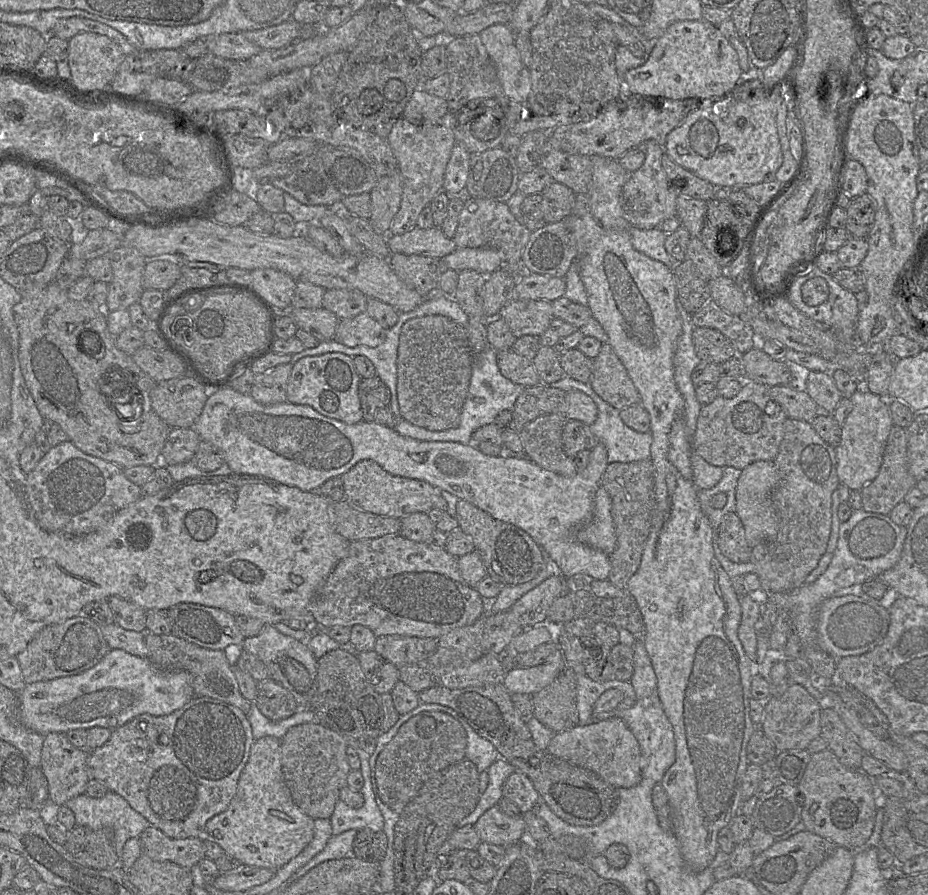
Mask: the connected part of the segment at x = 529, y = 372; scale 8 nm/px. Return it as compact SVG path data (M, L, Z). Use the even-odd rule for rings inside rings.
M514 349L497 352L497 364L501 374L515 384L527 388L542 383L532 360L518 354Z

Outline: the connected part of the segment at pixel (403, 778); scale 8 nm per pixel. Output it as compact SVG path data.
M424 711L404 723L376 760L375 779L383 803L400 814L435 773L466 758L467 734L453 716Z

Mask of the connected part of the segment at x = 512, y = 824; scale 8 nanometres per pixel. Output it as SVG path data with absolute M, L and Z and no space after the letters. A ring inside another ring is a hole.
M497 805L488 809L473 825L481 842L507 847L527 836L526 817L510 817Z

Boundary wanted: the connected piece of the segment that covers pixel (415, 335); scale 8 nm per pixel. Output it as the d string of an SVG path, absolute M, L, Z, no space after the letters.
M443 315L416 317L403 325L397 356L397 399L402 419L430 431L457 428L471 377L467 328Z

